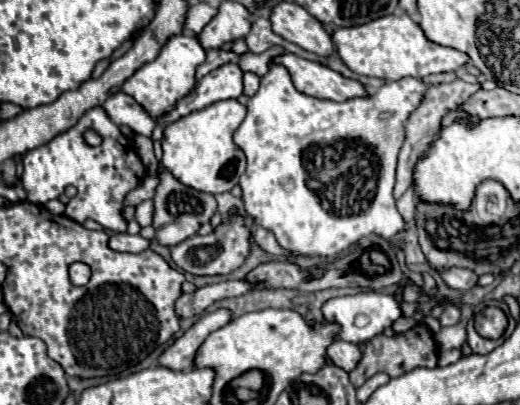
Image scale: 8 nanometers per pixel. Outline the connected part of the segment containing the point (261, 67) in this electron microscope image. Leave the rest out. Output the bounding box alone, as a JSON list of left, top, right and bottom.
[239,46,283,76]

